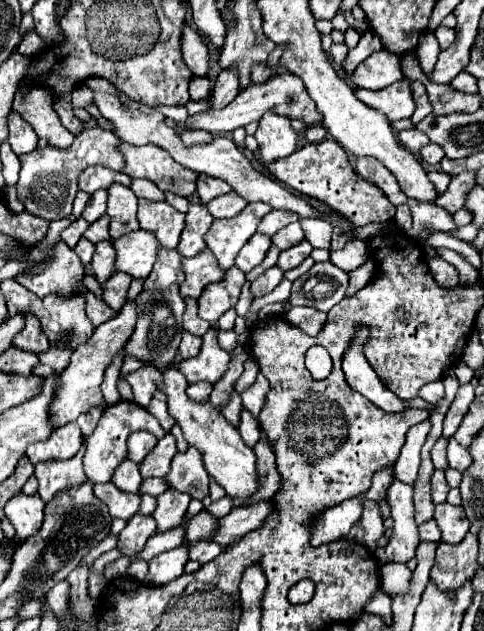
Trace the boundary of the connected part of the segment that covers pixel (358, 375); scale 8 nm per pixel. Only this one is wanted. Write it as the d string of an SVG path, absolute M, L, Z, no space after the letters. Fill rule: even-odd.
M363 324L357 326L355 336L351 338L351 344L345 350L343 372L345 372L345 378L347 378L349 386L353 390L357 390L359 394L363 394L365 398L369 398L379 408L383 408L385 412L401 412L405 408L423 408L429 414L433 414L435 408L437 408L435 404L429 404L423 398L413 398L409 402L403 402L391 390L387 390L383 386L383 382L373 372L373 368L369 366L369 362L363 354L363 346L365 346L367 338L369 338L369 328L363 326Z

